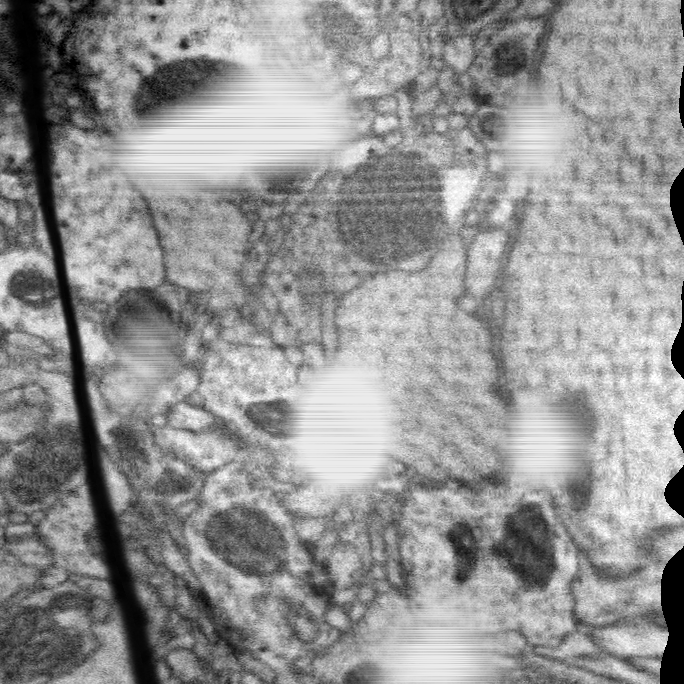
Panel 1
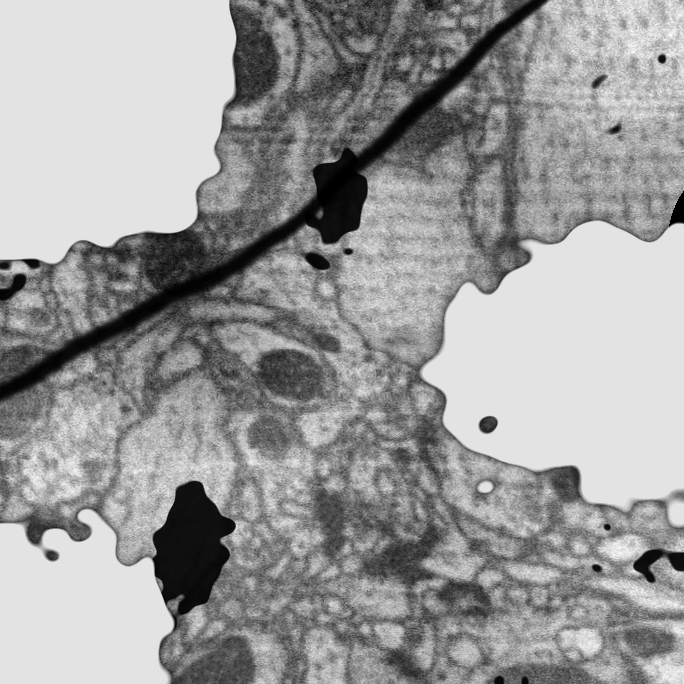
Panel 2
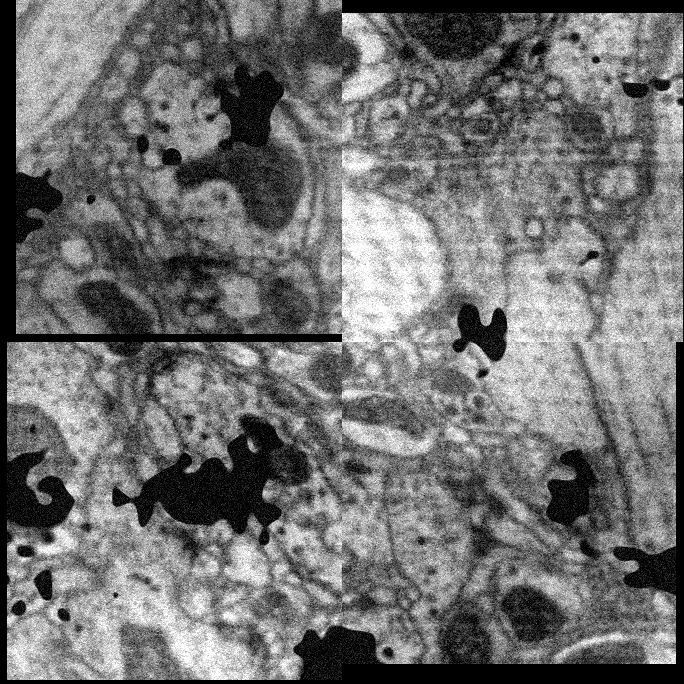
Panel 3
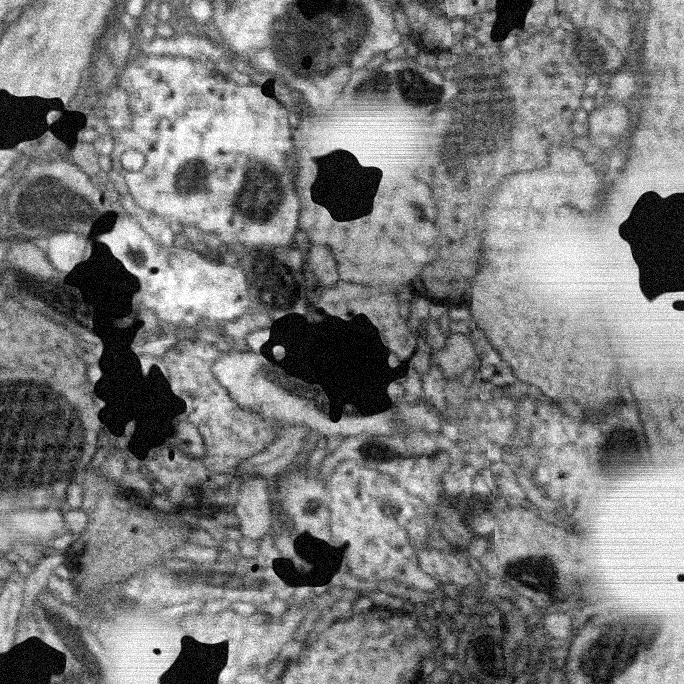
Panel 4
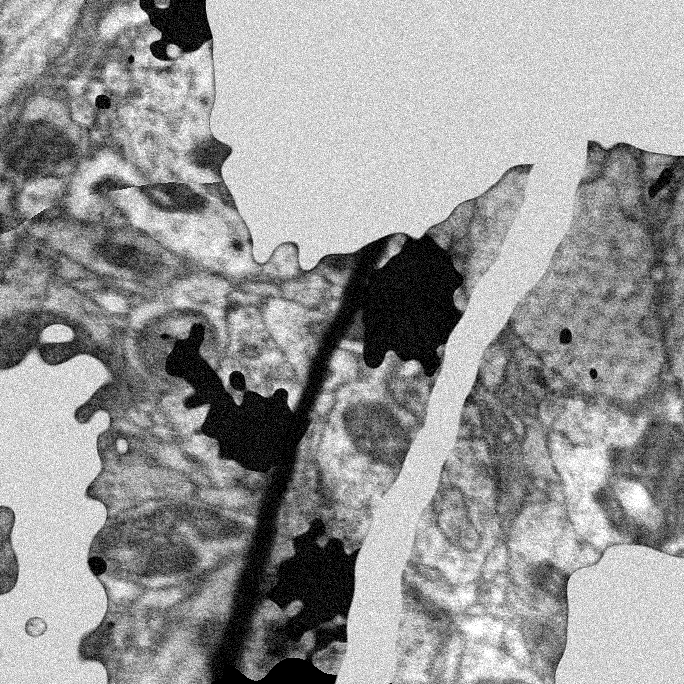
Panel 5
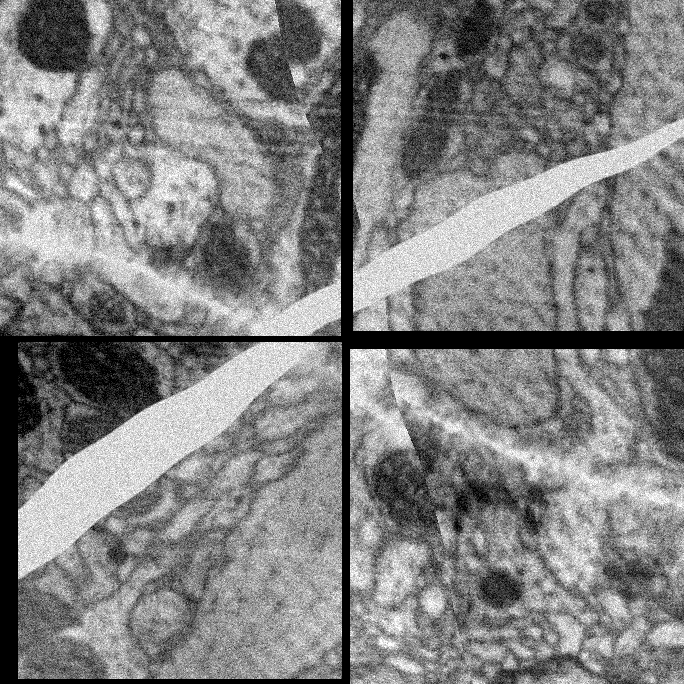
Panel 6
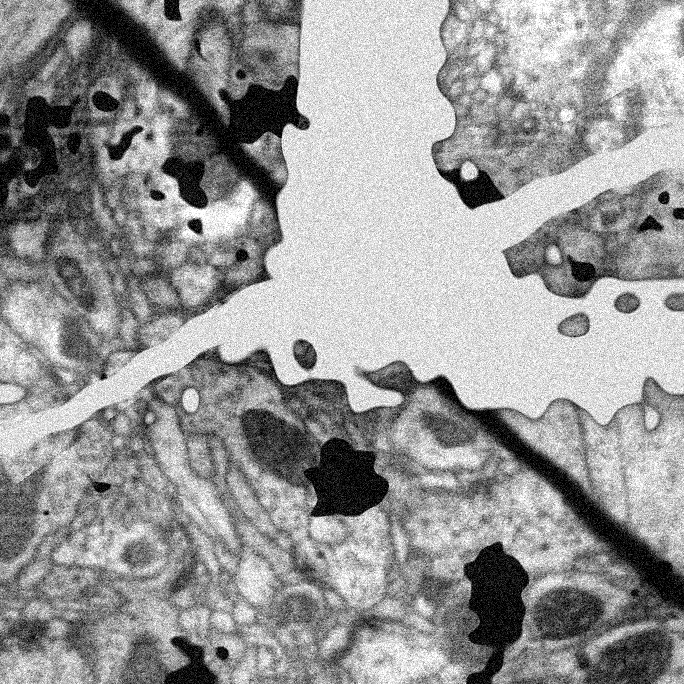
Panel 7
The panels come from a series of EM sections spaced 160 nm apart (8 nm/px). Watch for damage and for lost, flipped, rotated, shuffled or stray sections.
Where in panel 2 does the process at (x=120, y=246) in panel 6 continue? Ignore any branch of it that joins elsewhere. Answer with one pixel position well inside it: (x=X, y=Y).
(x=72, y=280)

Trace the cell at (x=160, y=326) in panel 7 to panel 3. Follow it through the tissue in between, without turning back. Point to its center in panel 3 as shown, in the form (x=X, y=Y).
(x=226, y=346)

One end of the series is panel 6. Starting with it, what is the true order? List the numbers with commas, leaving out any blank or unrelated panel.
6, 2, 1, 5, 4, 3, 7

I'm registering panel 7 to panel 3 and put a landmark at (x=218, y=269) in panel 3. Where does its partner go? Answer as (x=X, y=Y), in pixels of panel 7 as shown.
(x=153, y=263)

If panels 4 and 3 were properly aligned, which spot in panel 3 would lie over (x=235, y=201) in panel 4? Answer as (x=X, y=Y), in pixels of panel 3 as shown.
(x=236, y=216)

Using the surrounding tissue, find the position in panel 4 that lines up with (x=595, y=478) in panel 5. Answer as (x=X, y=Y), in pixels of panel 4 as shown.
(x=549, y=471)

